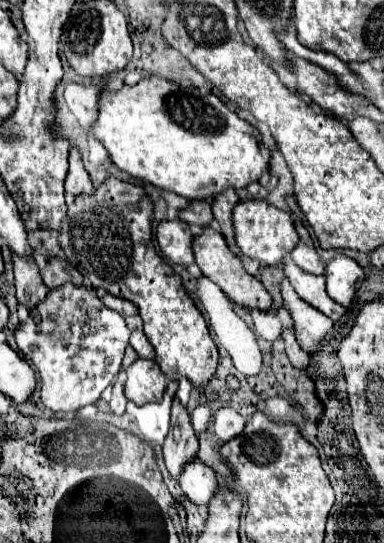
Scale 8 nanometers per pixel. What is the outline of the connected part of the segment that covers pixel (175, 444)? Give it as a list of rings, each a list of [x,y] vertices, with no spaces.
[[[178,397],[172,401],[172,423],[170,433],[162,445],[164,461],[174,479],[178,479],[182,467],[192,461],[198,453],[198,437],[190,425],[190,415]]]

